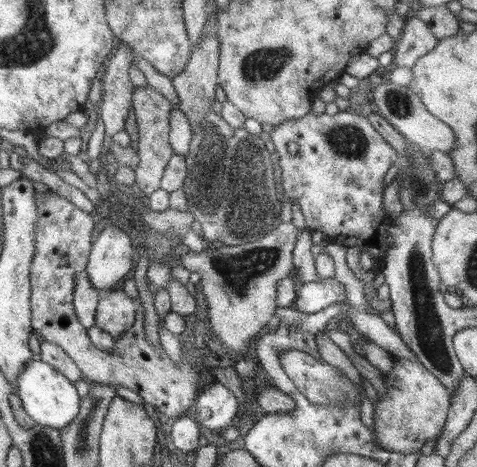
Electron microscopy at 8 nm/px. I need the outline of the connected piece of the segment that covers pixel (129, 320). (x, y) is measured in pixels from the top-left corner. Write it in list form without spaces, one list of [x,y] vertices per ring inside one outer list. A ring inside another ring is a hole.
[[[122,289],[112,290],[107,297],[98,300],[94,326],[117,339],[133,325],[137,304],[137,300]]]

